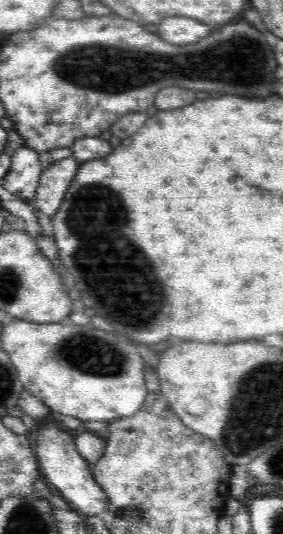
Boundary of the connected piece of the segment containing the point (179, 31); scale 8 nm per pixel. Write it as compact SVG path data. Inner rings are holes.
M184 16L166 18L158 24L158 30L156 30L156 34L170 44L192 44L208 36L208 32L210 32L208 24L188 20Z

